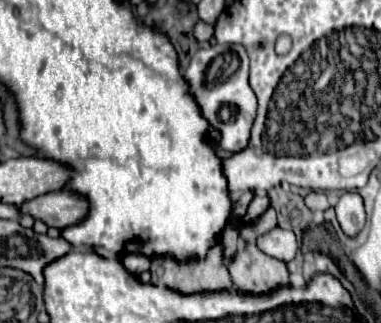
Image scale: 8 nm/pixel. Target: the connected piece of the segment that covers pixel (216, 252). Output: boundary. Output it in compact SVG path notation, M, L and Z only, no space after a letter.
M215 237L215 245L205 251L205 255L199 259L189 259L189 261L177 261L173 257L163 257L155 255L151 257L151 283L155 285L167 285L175 291L181 293L199 293L199 291L221 291L221 289L231 289L233 281L229 277L225 257L223 257L223 237Z

